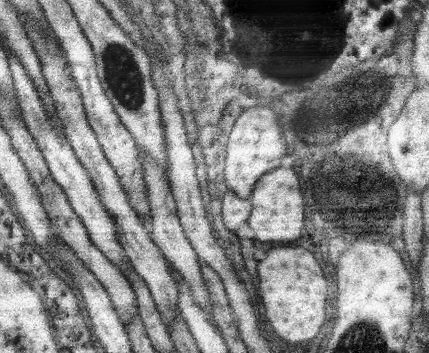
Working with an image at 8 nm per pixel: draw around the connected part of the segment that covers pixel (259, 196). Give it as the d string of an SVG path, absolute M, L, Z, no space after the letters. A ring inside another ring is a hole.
M273 168L259 177L248 196L252 208L248 216L248 228L260 242L290 242L302 232L302 194L298 190L298 178L288 168Z

